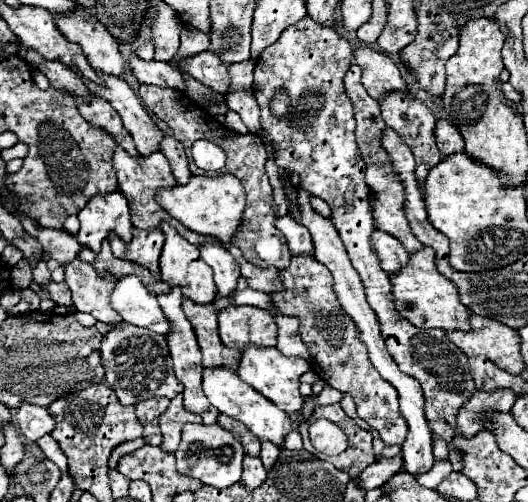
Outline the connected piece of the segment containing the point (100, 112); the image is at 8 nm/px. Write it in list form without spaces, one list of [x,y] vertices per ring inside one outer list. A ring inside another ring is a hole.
[[[93,96],[93,100],[89,104],[81,104],[81,100],[75,100],[81,116],[91,122],[93,126],[105,130],[109,136],[113,136],[117,140],[117,144],[129,154],[129,156],[135,156],[139,158],[139,152],[133,144],[133,138],[125,132],[123,124],[121,124],[121,118],[117,116],[117,112],[113,110],[113,106],[109,102],[105,102],[103,98],[99,96]]]

